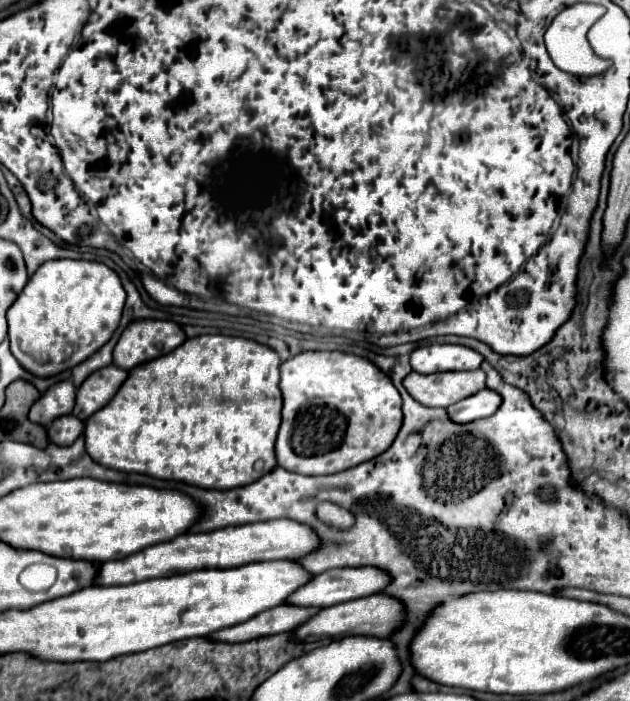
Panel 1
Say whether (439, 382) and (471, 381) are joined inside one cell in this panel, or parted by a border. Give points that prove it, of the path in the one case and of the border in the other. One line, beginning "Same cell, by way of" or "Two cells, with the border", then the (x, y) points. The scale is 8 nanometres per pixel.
Same cell, by way of (455, 380)

